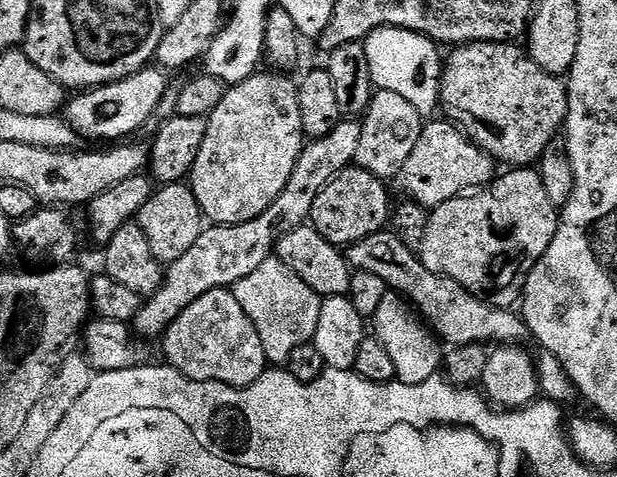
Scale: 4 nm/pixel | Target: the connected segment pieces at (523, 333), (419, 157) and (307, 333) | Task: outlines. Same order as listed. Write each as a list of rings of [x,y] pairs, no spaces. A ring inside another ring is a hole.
[[[391,230],[375,232],[362,242],[347,245],[346,255],[353,269],[373,272],[388,284],[393,292],[399,292],[426,321],[429,328],[445,345],[486,344],[492,346],[516,346],[529,339],[528,325],[523,315],[507,312],[504,308],[491,308],[487,299],[466,290],[458,282],[442,274],[426,270],[419,255],[402,242]]]
[[[436,119],[425,123],[418,146],[414,146],[410,158],[406,158],[406,166],[402,166],[398,177],[398,183],[408,191],[405,193],[429,210],[442,206],[442,202],[450,202],[455,196],[463,196],[491,184],[498,175],[497,161],[489,152],[483,152],[451,120]]]
[[[273,258],[262,262],[258,270],[246,274],[239,282],[232,285],[230,291],[238,298],[238,306],[246,310],[246,314],[256,324],[258,336],[262,338],[262,348],[269,365],[287,365],[290,354],[298,350],[298,346],[311,344],[318,330],[318,314],[322,298],[286,262]]]

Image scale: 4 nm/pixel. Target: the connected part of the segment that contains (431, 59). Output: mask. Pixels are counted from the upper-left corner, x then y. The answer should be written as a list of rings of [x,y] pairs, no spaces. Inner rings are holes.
[[[386,26],[371,32],[362,43],[366,62],[370,62],[373,89],[406,98],[406,102],[410,102],[424,118],[431,117],[435,113],[432,111],[441,107],[442,52],[435,40],[422,32]]]

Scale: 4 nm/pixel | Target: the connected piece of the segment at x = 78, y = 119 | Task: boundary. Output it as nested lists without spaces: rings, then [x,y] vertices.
[[[149,66],[133,76],[122,78],[113,84],[103,84],[100,88],[89,88],[67,101],[66,119],[81,137],[89,136],[92,140],[118,142],[136,132],[148,119],[157,115],[170,84],[159,67]]]

